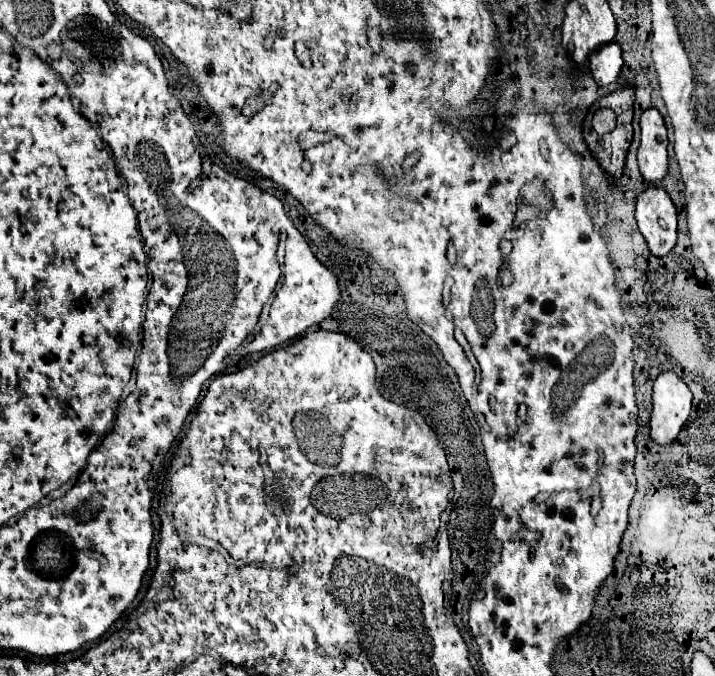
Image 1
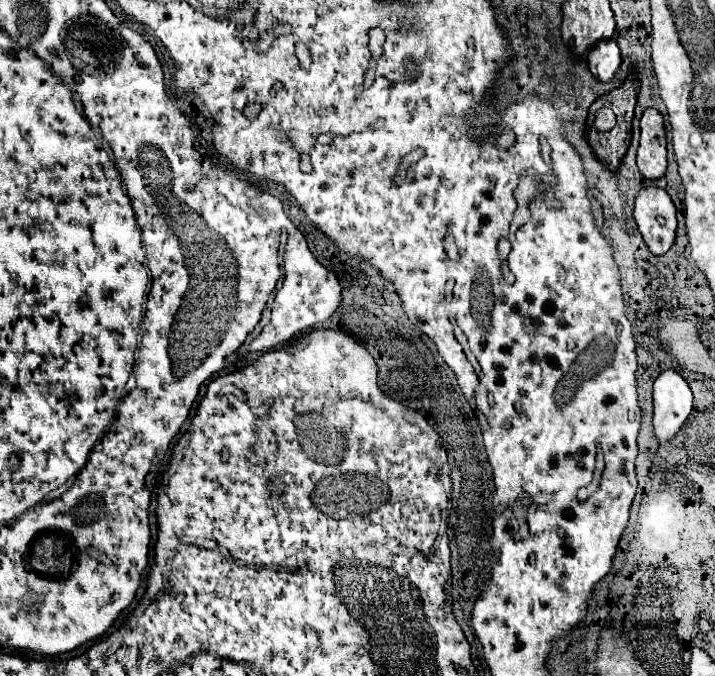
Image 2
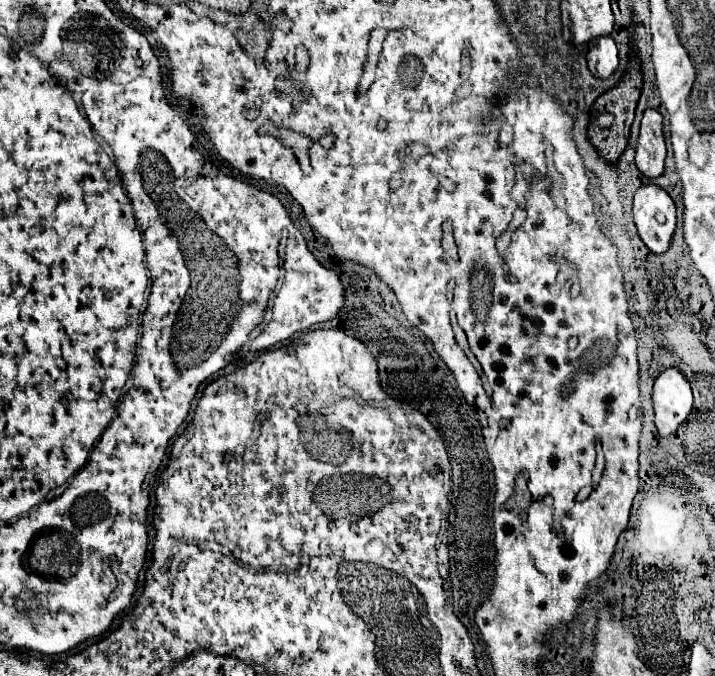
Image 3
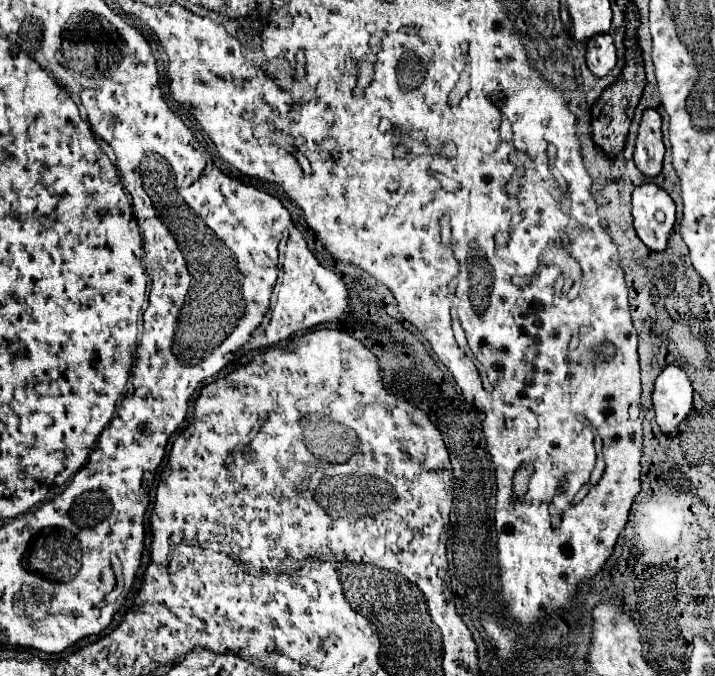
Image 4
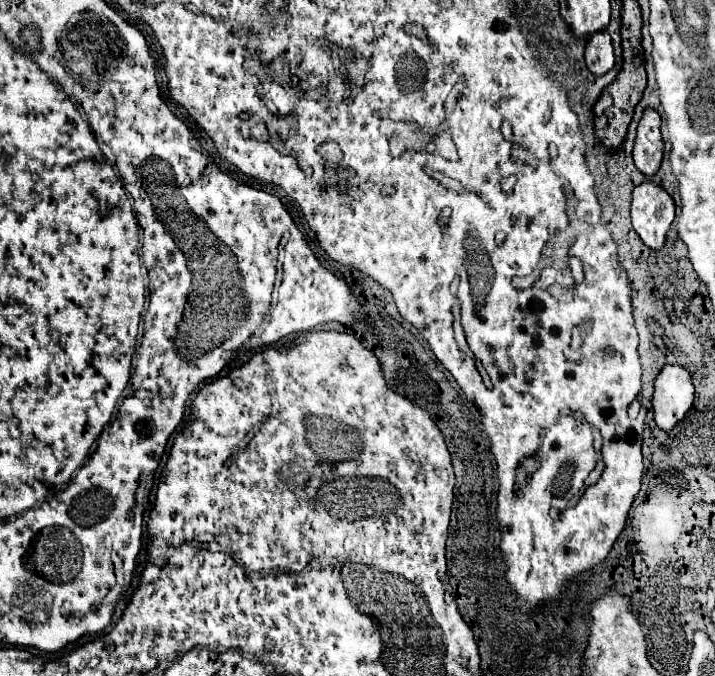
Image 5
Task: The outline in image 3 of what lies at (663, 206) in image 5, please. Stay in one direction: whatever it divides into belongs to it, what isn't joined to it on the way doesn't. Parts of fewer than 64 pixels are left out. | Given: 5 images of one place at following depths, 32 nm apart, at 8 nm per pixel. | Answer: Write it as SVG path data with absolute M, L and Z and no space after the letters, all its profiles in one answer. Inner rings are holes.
M654 184L636 190L632 214L642 242L654 254L666 252L676 228L676 206L666 190Z

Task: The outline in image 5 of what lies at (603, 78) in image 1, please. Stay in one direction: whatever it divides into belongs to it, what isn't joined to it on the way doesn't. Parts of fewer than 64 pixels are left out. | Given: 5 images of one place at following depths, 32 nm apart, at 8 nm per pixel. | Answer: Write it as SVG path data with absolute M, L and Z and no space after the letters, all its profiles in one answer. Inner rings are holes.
M606 30L596 32L596 34L590 36L590 40L586 42L584 58L586 58L588 70L596 76L606 74L614 66L614 60L616 60L614 58L614 48L612 48L610 34Z

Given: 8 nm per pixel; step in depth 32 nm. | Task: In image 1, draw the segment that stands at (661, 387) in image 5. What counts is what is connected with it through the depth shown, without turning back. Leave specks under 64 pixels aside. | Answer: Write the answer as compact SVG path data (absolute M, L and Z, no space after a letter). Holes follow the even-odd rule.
M662 372L654 380L654 410L650 418L650 436L654 442L672 444L686 424L692 410L692 392L674 372Z

